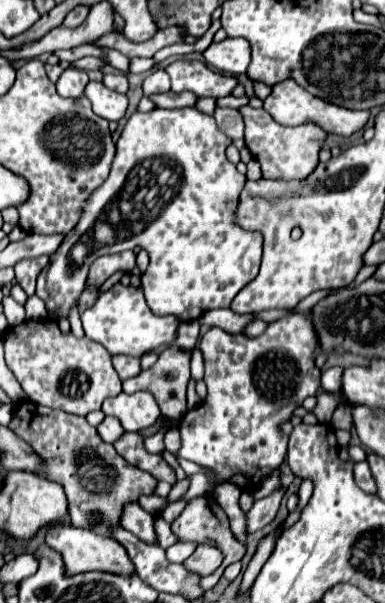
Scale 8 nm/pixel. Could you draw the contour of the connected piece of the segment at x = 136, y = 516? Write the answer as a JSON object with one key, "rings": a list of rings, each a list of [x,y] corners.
{"rings":[[[126,503],[122,507],[120,525],[134,533],[138,539],[144,539],[148,543],[156,543],[156,535],[152,535],[152,515],[144,511],[138,503]]]}

